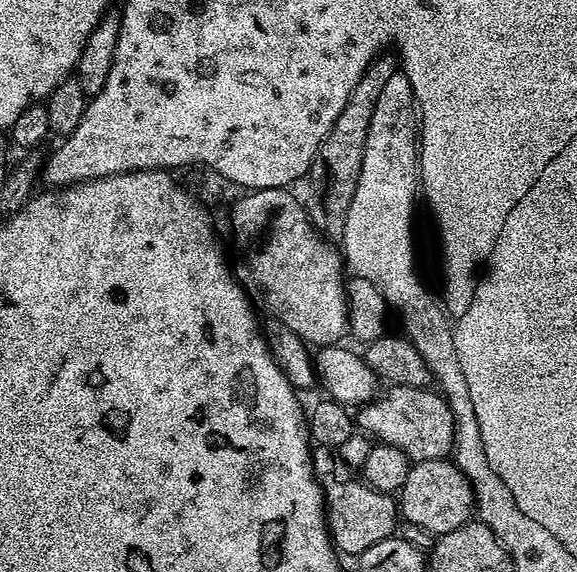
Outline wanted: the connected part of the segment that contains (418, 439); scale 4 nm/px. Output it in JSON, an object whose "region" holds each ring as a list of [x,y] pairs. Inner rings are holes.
{"region":[[[388,385],[385,393],[383,390],[376,400],[369,401],[355,414],[359,432],[379,444],[398,447],[412,463],[447,458],[456,444],[456,419],[445,398],[433,389]]]}

